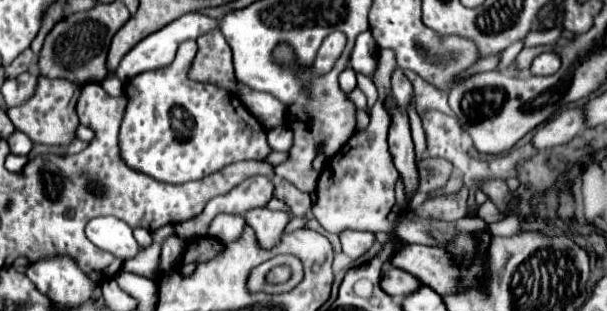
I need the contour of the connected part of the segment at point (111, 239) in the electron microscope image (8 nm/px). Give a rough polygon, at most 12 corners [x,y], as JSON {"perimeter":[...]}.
{"perimeter":[[115,217],[91,219],[93,245],[127,261],[139,253],[131,227]]}

